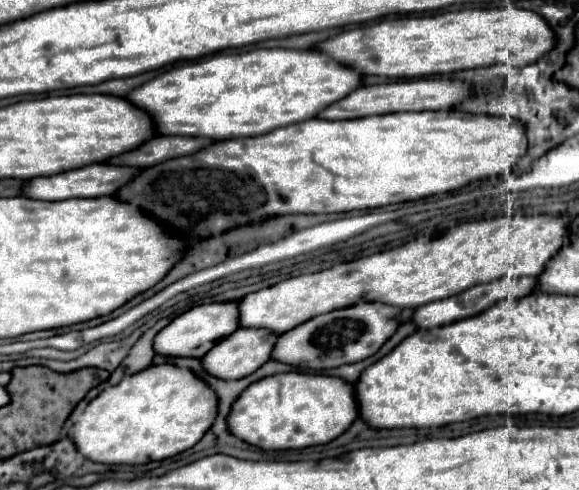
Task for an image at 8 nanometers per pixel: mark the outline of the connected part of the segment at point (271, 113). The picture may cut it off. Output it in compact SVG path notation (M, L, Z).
M252 49L232 55L212 55L196 63L174 67L134 89L126 95L126 99L134 101L134 105L150 109L150 113L158 117L158 125L162 125L160 135L192 135L218 141L264 135L276 127L314 119L322 109L362 87L362 79L364 75L360 71L340 65L318 49Z

